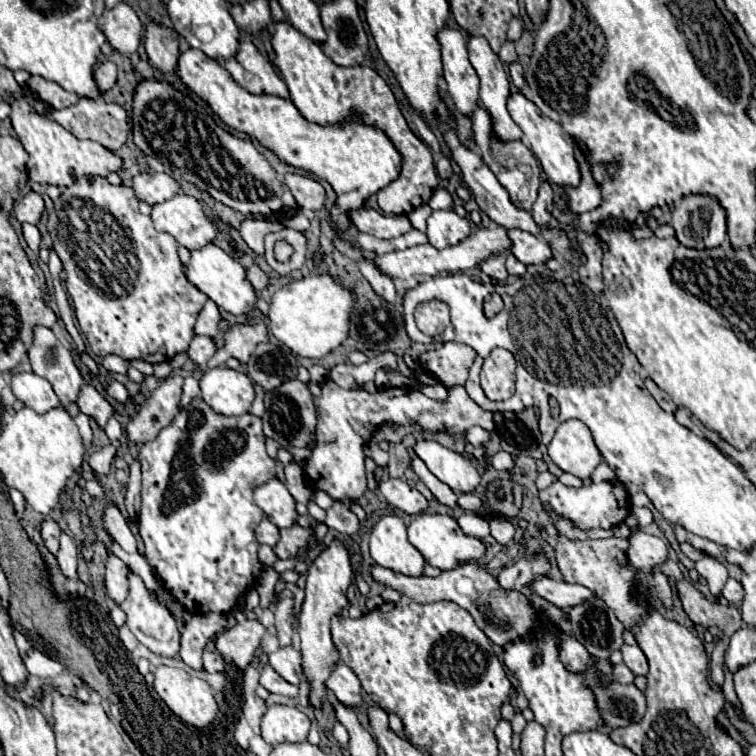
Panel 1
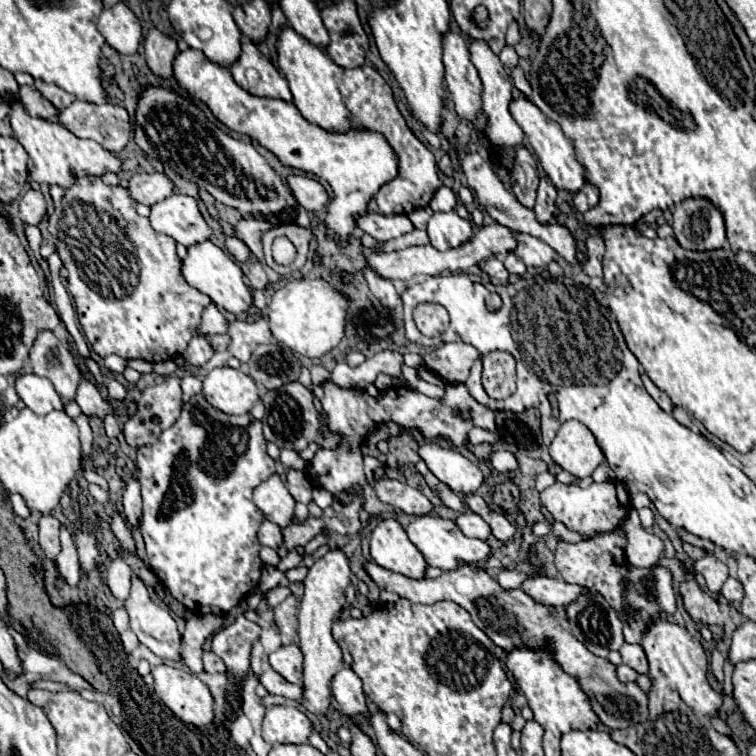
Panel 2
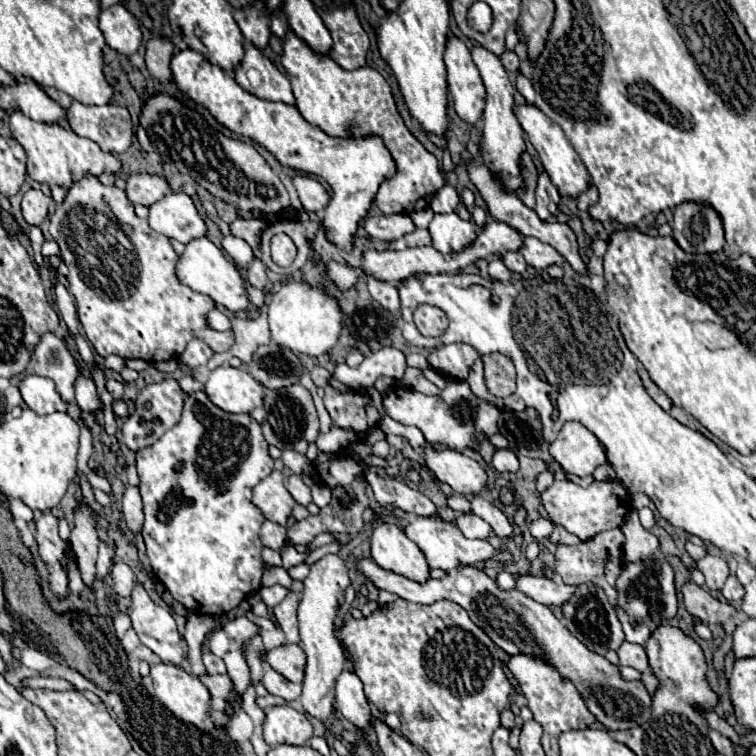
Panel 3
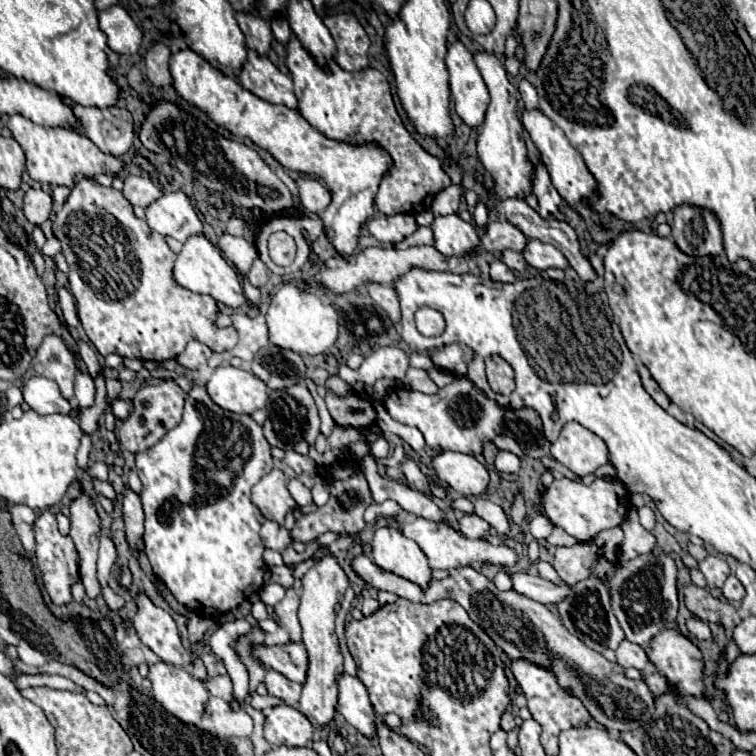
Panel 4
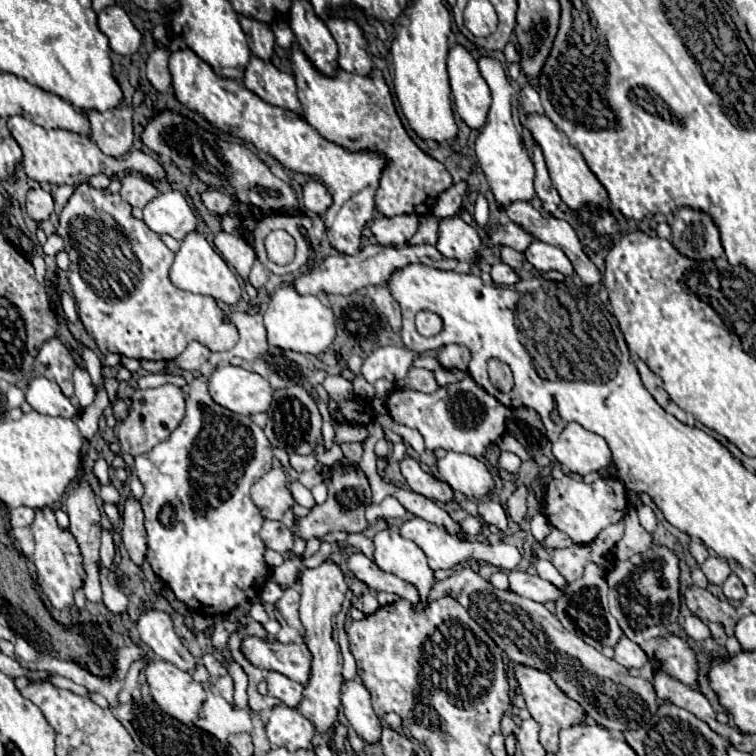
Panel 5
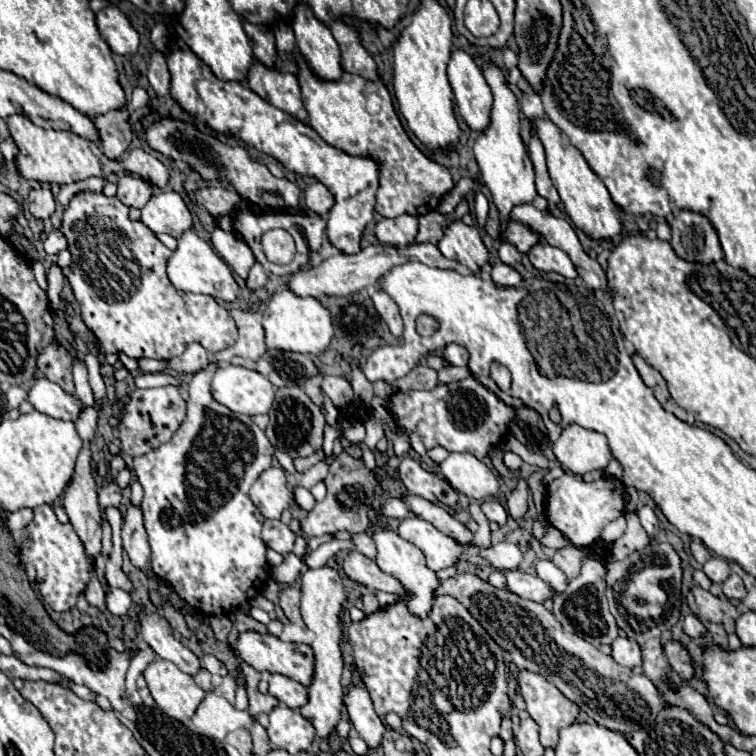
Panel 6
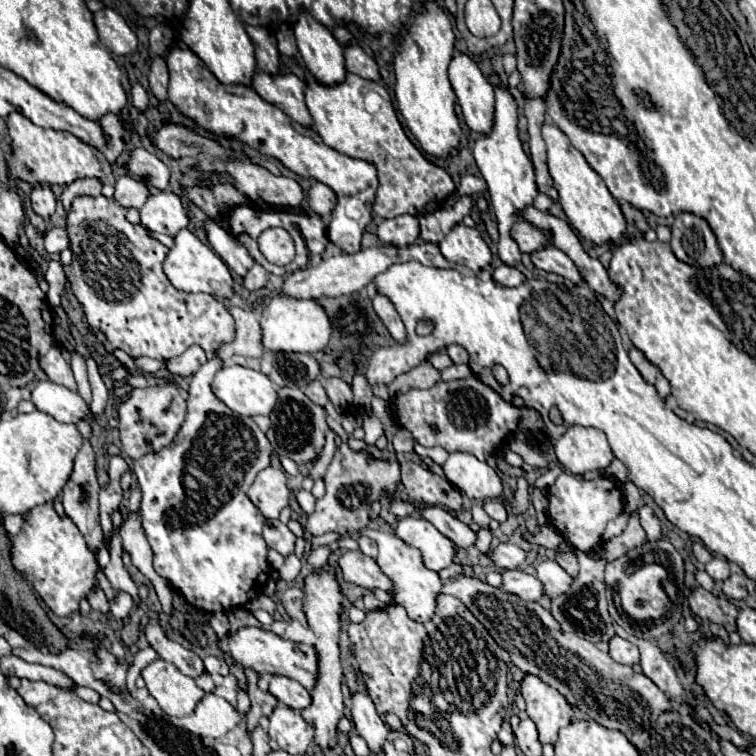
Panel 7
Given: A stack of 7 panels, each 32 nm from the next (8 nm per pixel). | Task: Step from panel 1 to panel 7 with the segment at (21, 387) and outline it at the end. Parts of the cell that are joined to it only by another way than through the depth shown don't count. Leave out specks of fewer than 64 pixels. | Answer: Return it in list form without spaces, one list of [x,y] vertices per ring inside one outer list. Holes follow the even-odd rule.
[[[42,380],[34,386],[32,398],[34,406],[40,412],[46,412],[54,416],[60,422],[72,422],[76,424],[88,414],[88,404],[72,390],[58,386],[50,380]]]

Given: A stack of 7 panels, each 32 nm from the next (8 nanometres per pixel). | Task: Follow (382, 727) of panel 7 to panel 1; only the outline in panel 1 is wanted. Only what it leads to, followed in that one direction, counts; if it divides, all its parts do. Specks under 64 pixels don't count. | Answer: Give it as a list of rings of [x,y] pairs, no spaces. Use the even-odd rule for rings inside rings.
[[[340,660],[336,668],[332,668],[332,676],[328,676],[328,690],[334,692],[334,696],[346,704],[346,706],[362,706],[362,694],[360,694],[360,680],[356,674]]]

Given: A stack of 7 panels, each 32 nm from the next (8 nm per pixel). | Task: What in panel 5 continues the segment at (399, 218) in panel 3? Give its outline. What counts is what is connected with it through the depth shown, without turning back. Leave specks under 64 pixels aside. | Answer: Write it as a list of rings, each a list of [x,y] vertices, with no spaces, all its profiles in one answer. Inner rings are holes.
[[[402,214],[394,218],[378,218],[370,222],[370,230],[382,246],[400,246],[404,244],[416,230],[418,230],[418,216],[416,214]]]

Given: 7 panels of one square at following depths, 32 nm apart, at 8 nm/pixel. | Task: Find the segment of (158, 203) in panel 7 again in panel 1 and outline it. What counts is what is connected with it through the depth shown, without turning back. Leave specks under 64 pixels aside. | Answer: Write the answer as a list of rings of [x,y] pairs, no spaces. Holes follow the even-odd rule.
[[[176,194],[162,204],[154,204],[150,216],[160,232],[172,234],[188,250],[204,248],[218,236],[218,228],[206,218],[202,204],[188,194]]]

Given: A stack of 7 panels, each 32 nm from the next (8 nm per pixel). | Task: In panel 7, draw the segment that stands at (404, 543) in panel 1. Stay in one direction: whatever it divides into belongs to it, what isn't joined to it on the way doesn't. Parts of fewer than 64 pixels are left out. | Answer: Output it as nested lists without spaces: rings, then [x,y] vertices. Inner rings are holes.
[[[374,530],[376,536],[372,536],[372,540],[376,540],[378,544],[378,566],[380,570],[394,582],[394,604],[400,604],[406,608],[408,616],[424,622],[434,614],[434,606],[436,606],[436,596],[440,594],[442,588],[442,580],[436,572],[424,568],[424,560],[420,556],[420,552],[416,548],[412,548],[410,544],[404,544],[394,532],[378,532]]]

